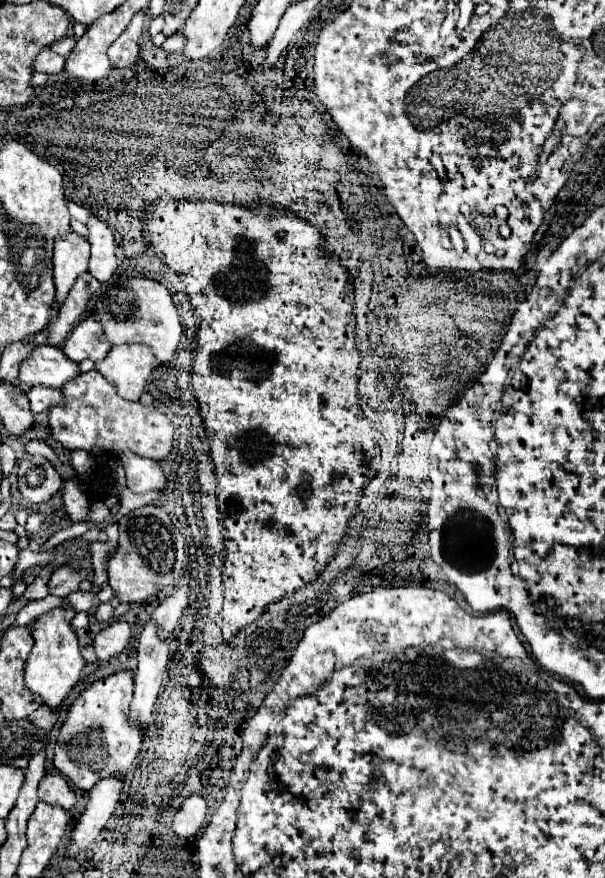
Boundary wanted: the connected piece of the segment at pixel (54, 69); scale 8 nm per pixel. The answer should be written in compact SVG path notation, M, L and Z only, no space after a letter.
M44 47L36 59L34 59L34 71L40 73L59 73L64 69L64 57L52 53L48 47Z

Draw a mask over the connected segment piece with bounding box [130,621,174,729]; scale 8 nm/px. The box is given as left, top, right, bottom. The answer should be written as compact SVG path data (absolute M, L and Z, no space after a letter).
M148 621L140 639L138 639L138 669L136 669L136 689L134 689L134 699L130 703L130 717L142 721L142 727L146 729L148 723L154 721L154 703L162 691L162 683L164 683L164 675L168 671L170 659L172 659L172 649L174 649L174 635L170 637L162 637L160 635L160 627L154 621Z

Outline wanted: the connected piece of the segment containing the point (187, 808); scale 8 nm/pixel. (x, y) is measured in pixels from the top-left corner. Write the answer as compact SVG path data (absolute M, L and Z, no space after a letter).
M200 793L190 795L190 801L184 801L182 807L174 815L174 831L178 837L190 839L206 825L206 803L198 803L204 799Z

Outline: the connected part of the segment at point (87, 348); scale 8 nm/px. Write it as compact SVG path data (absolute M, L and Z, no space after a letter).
M84 319L80 325L76 325L70 335L66 337L66 343L62 343L62 353L74 363L80 363L84 359L100 361L110 351L110 343L106 341L102 327L94 319Z

